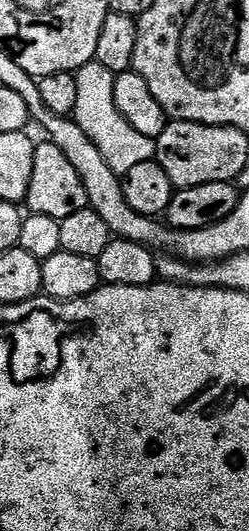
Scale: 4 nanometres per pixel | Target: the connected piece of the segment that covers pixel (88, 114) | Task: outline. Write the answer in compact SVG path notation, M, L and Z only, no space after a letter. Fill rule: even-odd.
M97 60L82 65L74 74L77 83L77 107L73 119L79 124L81 131L93 141L93 147L101 151L101 155L110 165L122 167L124 170L132 169L142 161L152 160L155 155L154 140L141 135L141 131L133 131L133 127L125 123L121 111L117 111L117 103L113 103L116 74L111 73L109 67L101 67Z

